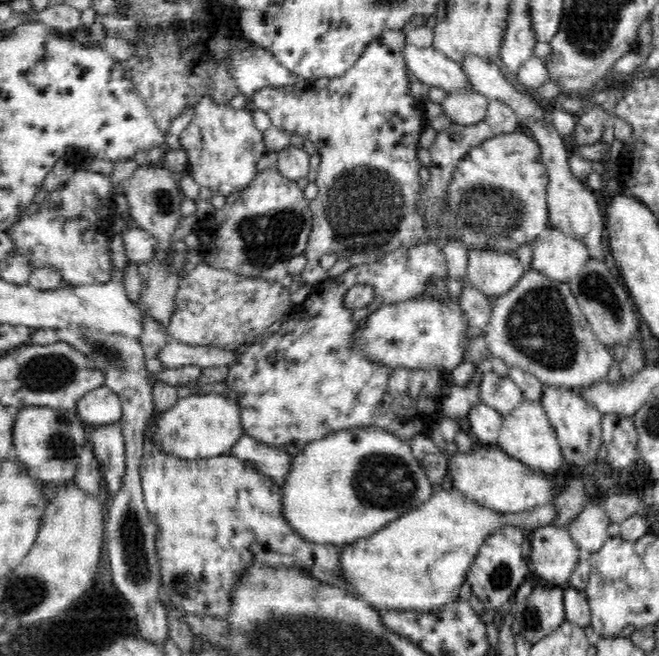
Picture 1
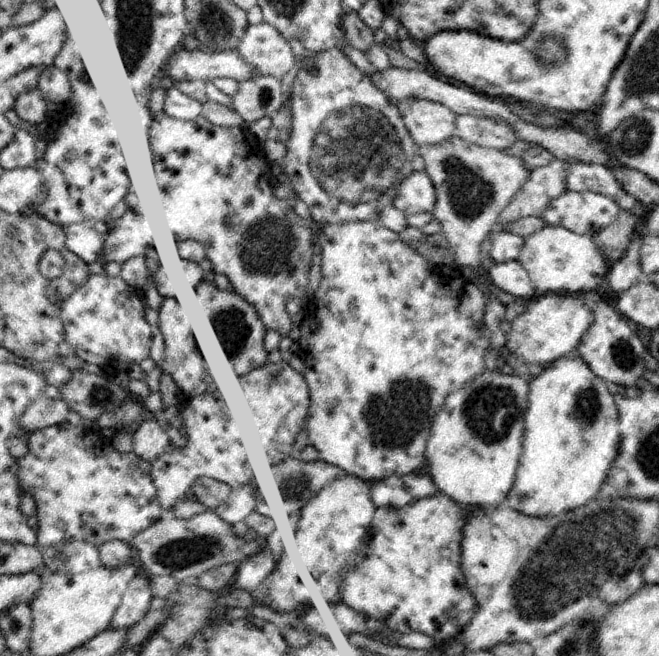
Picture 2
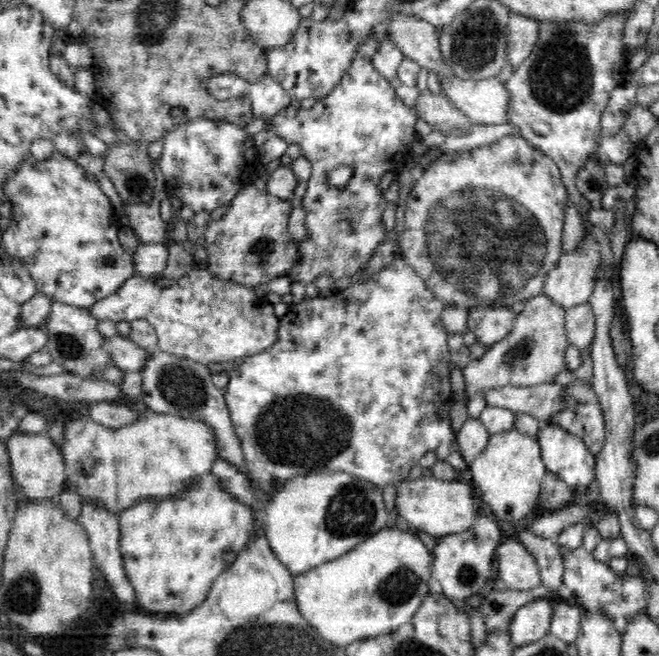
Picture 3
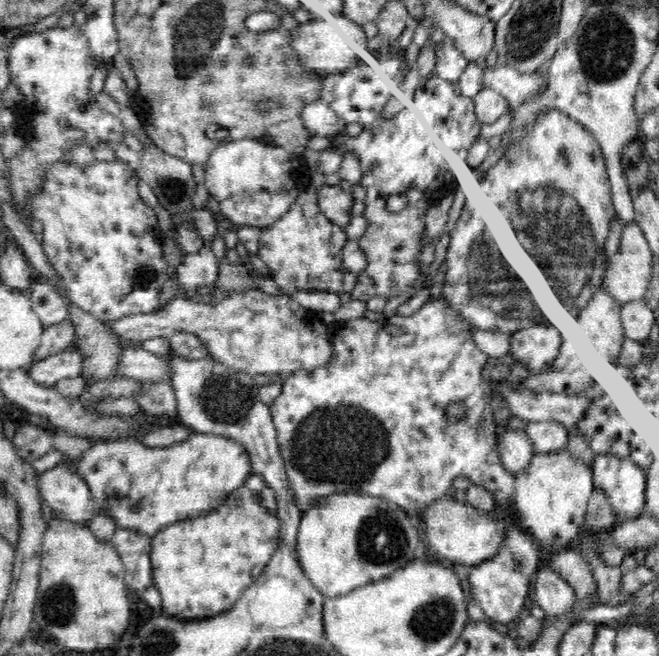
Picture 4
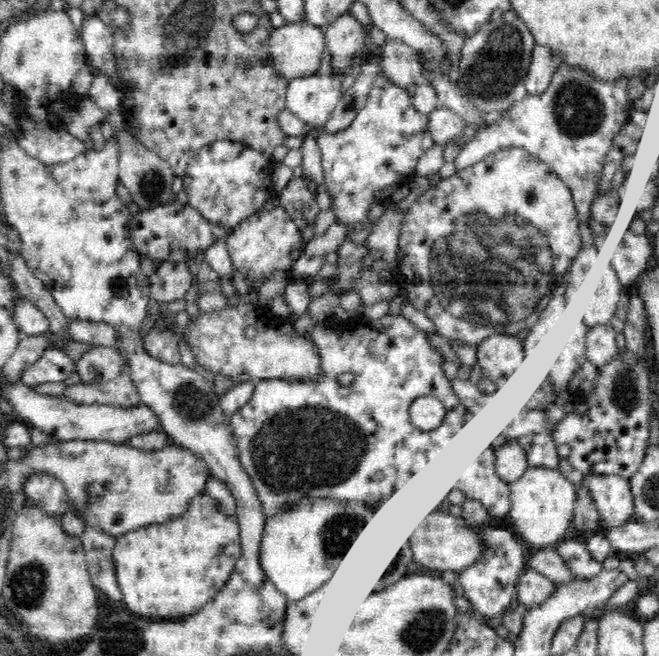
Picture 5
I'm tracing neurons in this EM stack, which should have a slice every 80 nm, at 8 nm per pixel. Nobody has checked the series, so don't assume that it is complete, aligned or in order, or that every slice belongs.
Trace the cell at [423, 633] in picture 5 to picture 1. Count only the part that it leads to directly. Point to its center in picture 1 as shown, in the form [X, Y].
[422, 563]

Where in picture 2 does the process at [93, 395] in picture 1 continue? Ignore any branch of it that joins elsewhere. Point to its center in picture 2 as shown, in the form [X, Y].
[251, 574]

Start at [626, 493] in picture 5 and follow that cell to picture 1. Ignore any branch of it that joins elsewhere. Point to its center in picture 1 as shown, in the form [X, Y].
[580, 428]

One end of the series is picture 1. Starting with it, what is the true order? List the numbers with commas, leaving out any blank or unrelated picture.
1, 2, 3, 4, 5

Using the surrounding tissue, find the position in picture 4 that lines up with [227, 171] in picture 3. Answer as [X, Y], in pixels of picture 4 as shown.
[271, 182]

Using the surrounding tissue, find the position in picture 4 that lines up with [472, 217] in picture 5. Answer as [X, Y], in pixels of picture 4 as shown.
[519, 202]

